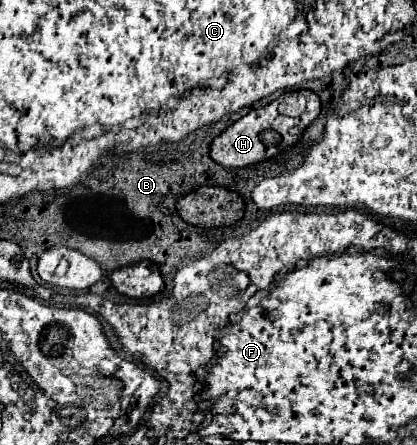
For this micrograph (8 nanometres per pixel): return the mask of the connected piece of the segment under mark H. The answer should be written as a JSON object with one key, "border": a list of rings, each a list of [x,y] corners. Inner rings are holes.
{"border":[[[298,90],[304,98],[306,98],[306,110],[298,116],[298,118],[290,118],[290,116],[282,116],[278,112],[278,106],[280,102],[284,100],[284,96],[280,96],[278,100],[270,102],[268,106],[264,108],[256,108],[256,110],[250,110],[244,118],[236,120],[230,128],[226,128],[220,136],[214,138],[212,146],[210,146],[210,156],[214,162],[218,162],[220,166],[224,168],[248,168],[248,166],[254,166],[254,164],[260,164],[264,160],[270,160],[274,158],[276,154],[292,148],[294,144],[298,144],[300,136],[304,134],[304,130],[320,116],[320,98],[318,94],[314,94],[312,90]],[[278,136],[284,136],[278,144]]]}

